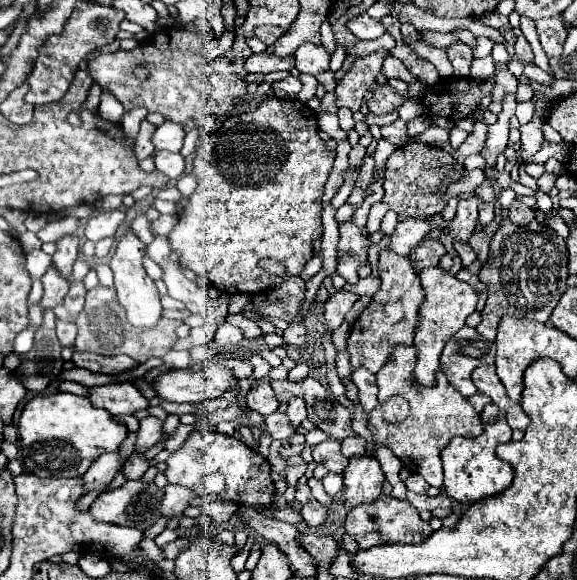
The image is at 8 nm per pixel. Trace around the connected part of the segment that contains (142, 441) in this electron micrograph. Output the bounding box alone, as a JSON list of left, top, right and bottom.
[135,416,163,452]

